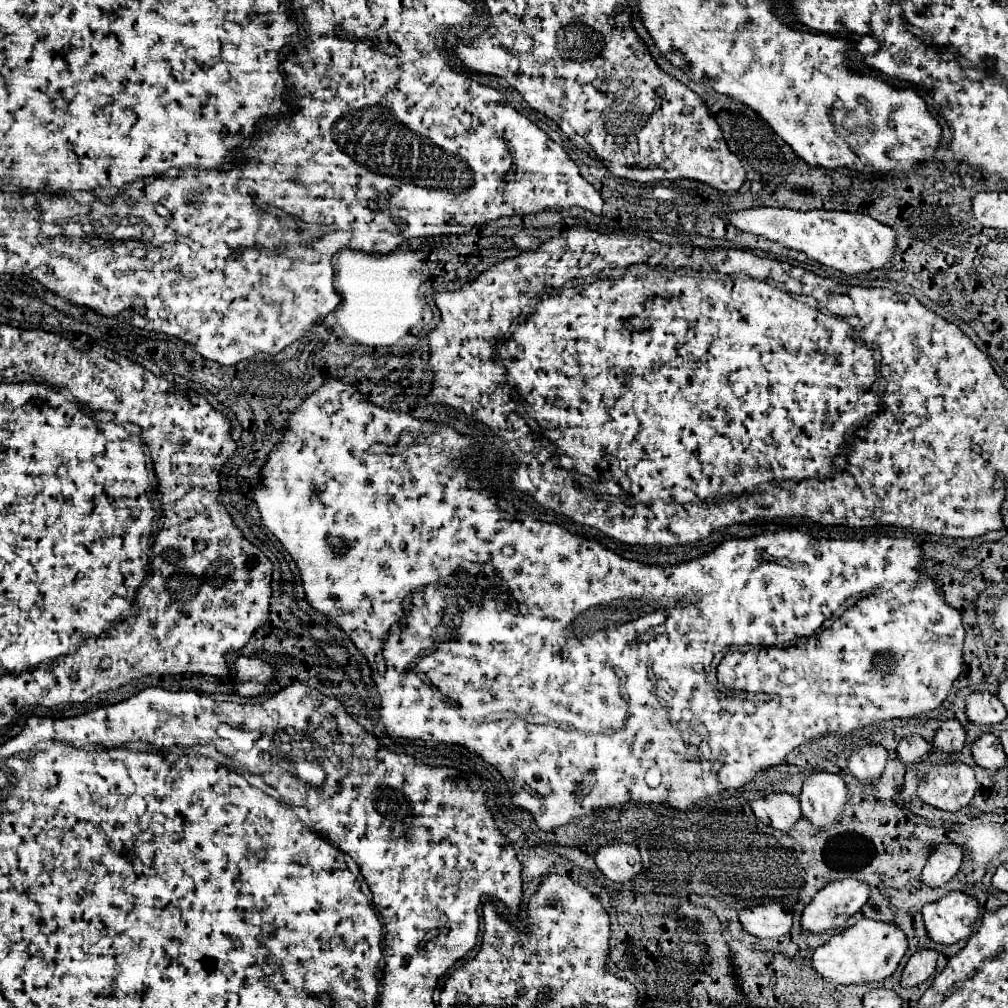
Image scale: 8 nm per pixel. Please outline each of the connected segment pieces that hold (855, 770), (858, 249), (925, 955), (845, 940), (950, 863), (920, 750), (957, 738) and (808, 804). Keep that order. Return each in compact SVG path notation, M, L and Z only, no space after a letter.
M880 743L858 747L848 757L848 769L858 779L876 779L884 771L888 751Z
M752 207L734 213L720 213L720 217L732 227L760 235L768 241L776 241L788 249L804 251L810 259L854 275L870 269L884 267L896 247L896 235L888 225L878 223L870 215L846 213L846 211L796 211L780 207Z
M922 949L922 951L916 951L904 971L902 971L902 985L904 987L914 987L914 985L920 985L924 983L936 969L936 959L938 959L938 951L936 949Z
M862 917L852 927L836 933L826 945L818 947L812 955L812 965L826 981L836 985L872 983L892 975L898 969L898 963L906 951L908 937L898 925Z
M940 843L936 849L930 853L928 863L922 871L922 881L928 887L940 887L948 879L952 879L962 863L964 849L956 843Z
M908 735L898 745L898 757L904 763L918 763L930 753L930 745L922 735Z
M958 719L944 721L934 737L934 745L946 753L960 751L964 747L964 741L966 741L966 733L964 733L964 727L960 725Z
M816 771L802 785L802 815L808 817L818 829L828 829L840 819L846 799L848 793L840 775Z

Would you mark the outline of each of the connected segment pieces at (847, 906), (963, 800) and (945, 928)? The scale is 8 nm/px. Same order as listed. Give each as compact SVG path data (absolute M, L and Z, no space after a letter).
M860 879L832 881L820 889L802 911L802 927L810 933L824 933L844 927L846 919L868 901L870 887Z
M962 761L930 763L928 773L918 781L918 797L944 811L958 811L972 801L974 793L974 771Z
M950 891L942 899L922 907L924 925L936 943L956 943L970 937L978 917L978 903L962 891Z

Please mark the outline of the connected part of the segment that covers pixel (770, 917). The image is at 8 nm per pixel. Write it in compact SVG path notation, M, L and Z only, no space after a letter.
M770 901L742 909L740 923L756 937L782 937L792 929L792 911L782 909L778 901Z

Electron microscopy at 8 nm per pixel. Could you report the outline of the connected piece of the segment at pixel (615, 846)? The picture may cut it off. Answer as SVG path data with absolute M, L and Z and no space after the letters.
M612 841L598 847L594 861L598 869L616 883L632 879L642 869L638 847L624 841Z

